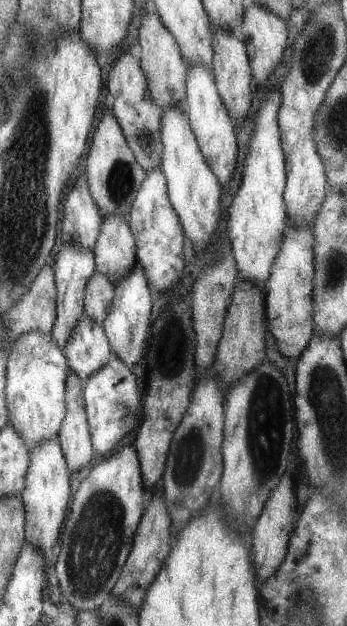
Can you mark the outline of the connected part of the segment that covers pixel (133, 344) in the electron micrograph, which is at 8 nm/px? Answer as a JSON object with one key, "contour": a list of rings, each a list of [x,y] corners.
{"contour":[[[137,262],[136,266],[124,276],[124,280],[116,282],[112,306],[108,311],[106,320],[101,324],[108,337],[112,353],[120,356],[120,360],[128,368],[132,368],[142,358],[145,358],[146,349],[149,345],[149,334],[151,333],[150,325],[153,321],[150,310],[152,310],[152,296],[150,295],[148,278],[142,270],[142,265]]]}

